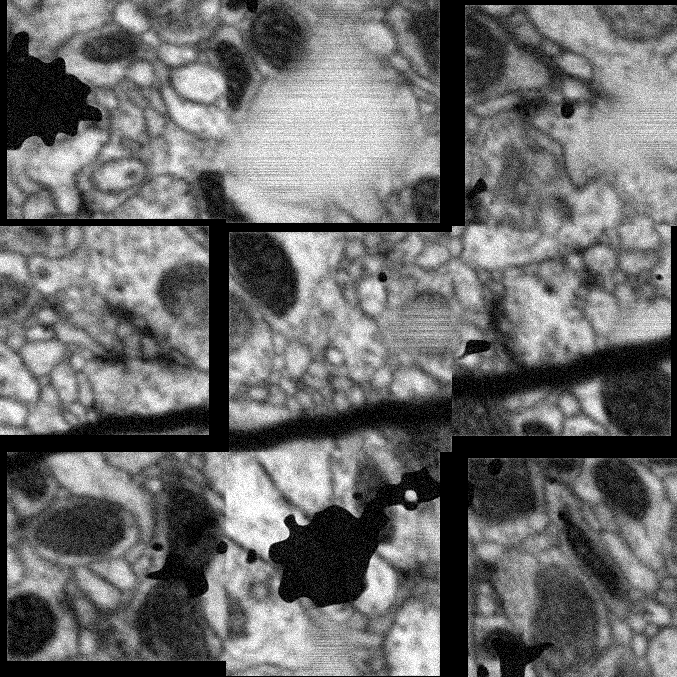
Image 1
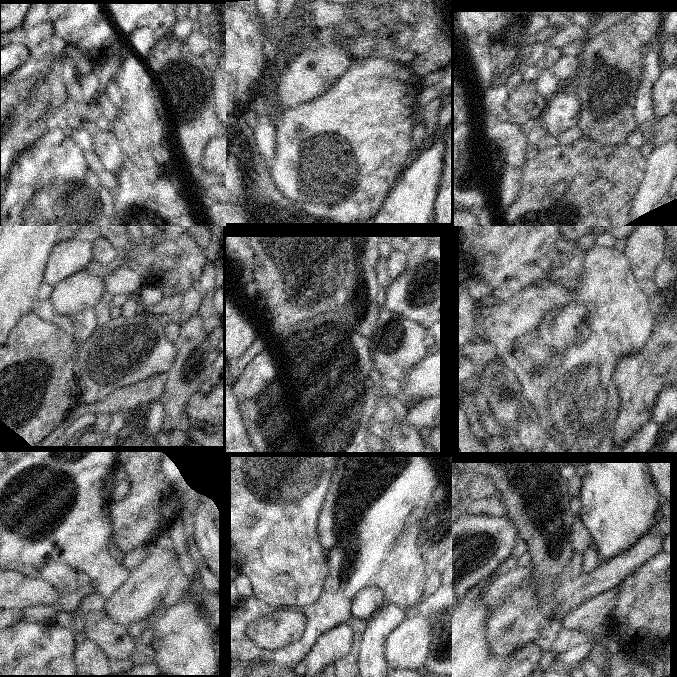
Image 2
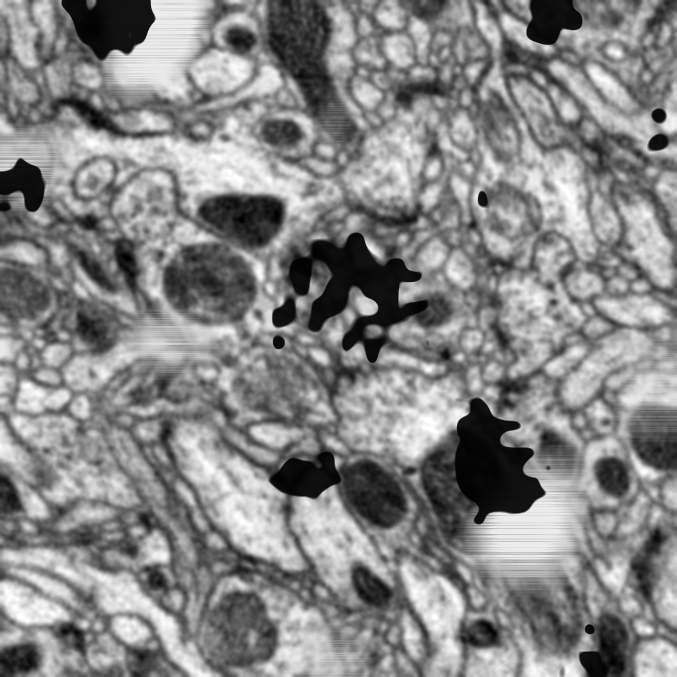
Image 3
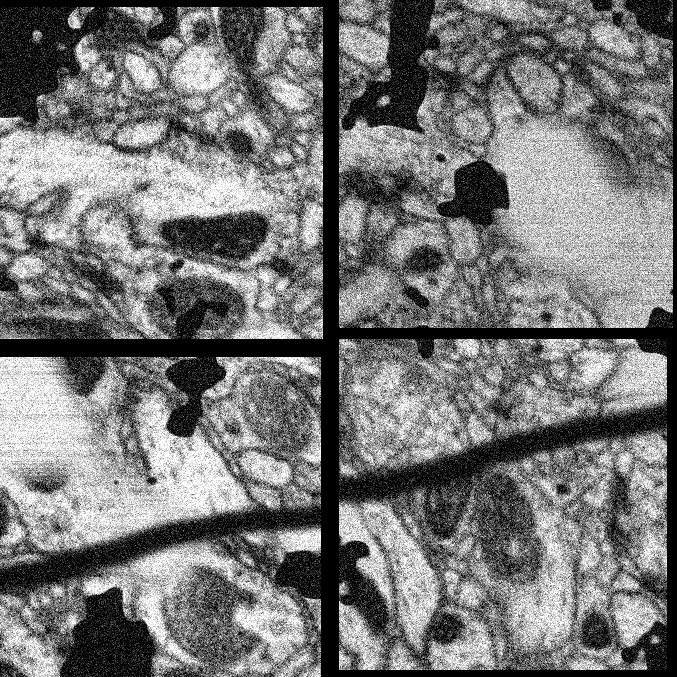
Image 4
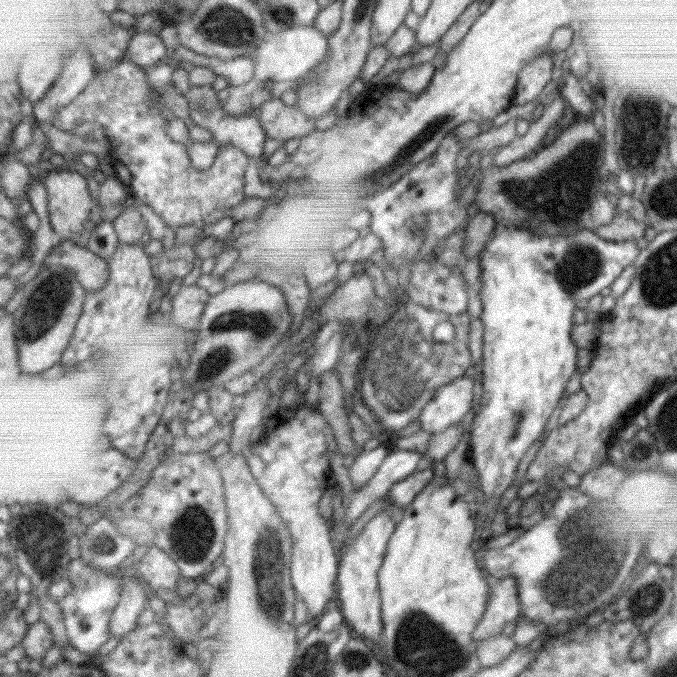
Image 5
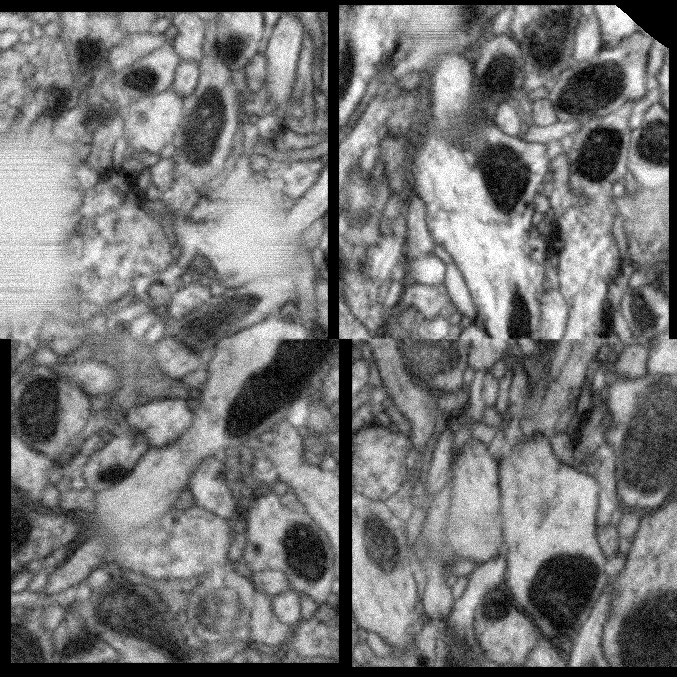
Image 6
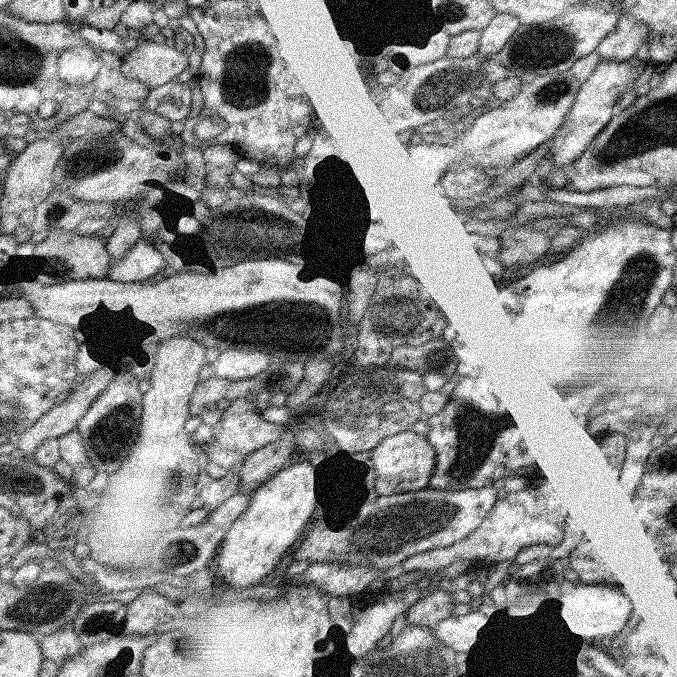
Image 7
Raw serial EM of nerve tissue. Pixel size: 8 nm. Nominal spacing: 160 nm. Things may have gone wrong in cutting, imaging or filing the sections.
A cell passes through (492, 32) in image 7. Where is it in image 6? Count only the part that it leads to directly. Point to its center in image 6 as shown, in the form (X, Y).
(188, 43)

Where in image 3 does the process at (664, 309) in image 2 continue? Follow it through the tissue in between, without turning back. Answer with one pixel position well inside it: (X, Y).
(543, 120)

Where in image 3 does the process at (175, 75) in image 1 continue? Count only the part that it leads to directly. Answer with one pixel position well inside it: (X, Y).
(216, 71)

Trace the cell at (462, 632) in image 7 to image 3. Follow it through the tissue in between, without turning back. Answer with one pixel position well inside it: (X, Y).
(132, 631)

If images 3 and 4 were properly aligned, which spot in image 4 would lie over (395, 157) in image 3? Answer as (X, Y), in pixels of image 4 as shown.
(374, 150)

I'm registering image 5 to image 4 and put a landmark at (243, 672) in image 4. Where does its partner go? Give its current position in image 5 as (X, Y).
(582, 601)

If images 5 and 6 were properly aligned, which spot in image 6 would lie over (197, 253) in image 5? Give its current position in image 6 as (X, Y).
(145, 332)

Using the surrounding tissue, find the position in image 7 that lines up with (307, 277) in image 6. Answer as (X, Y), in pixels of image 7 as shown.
(358, 277)

